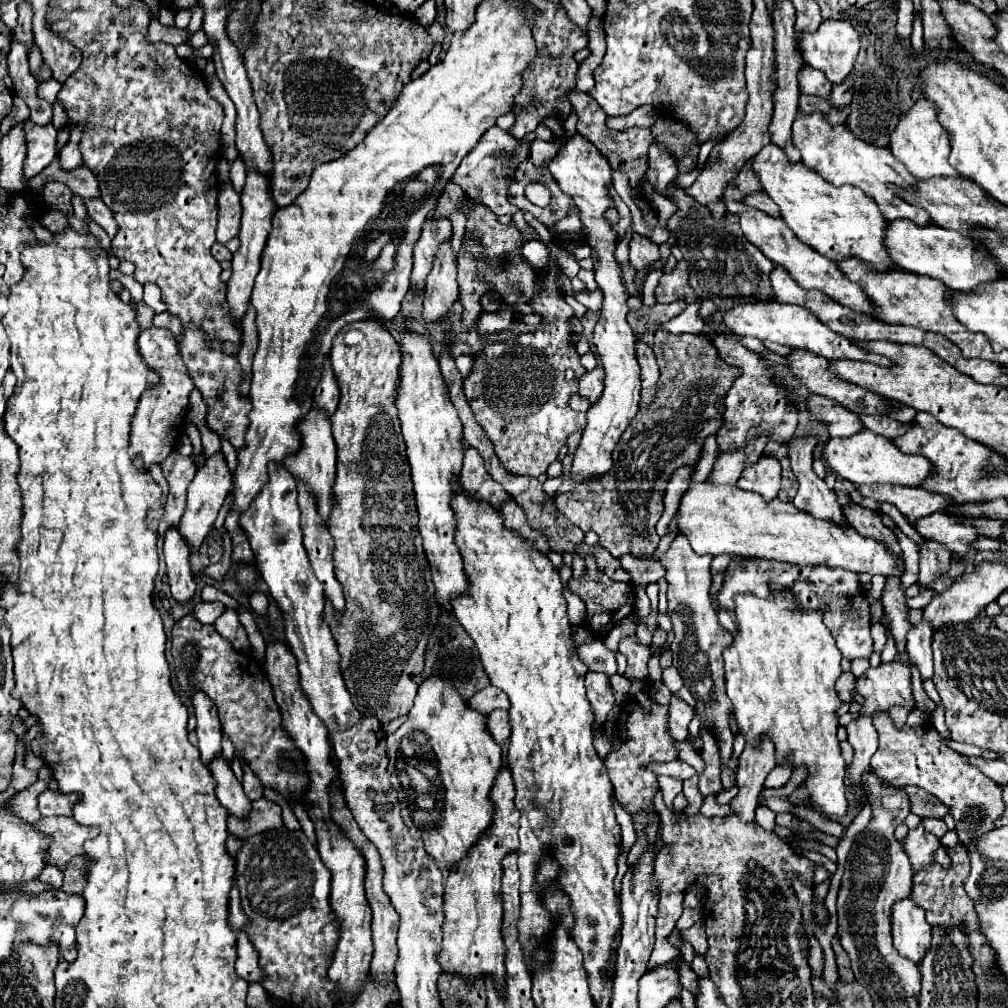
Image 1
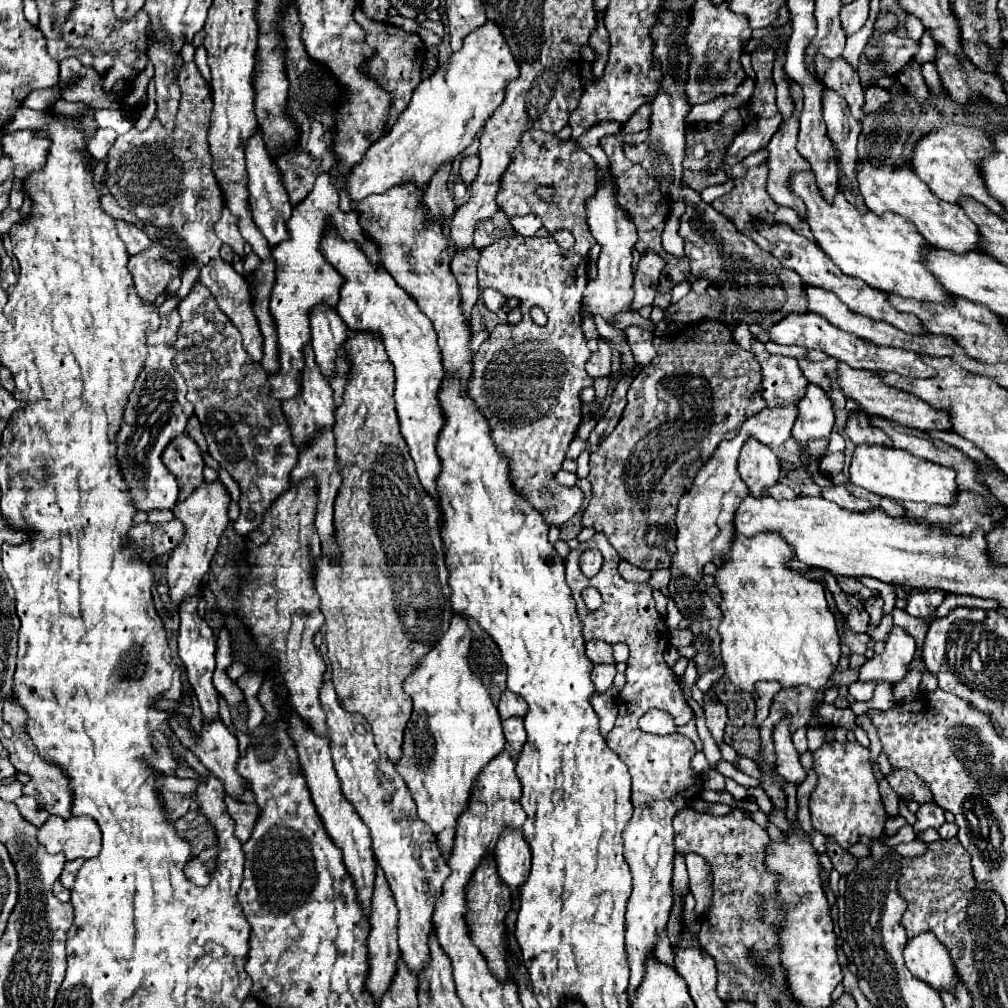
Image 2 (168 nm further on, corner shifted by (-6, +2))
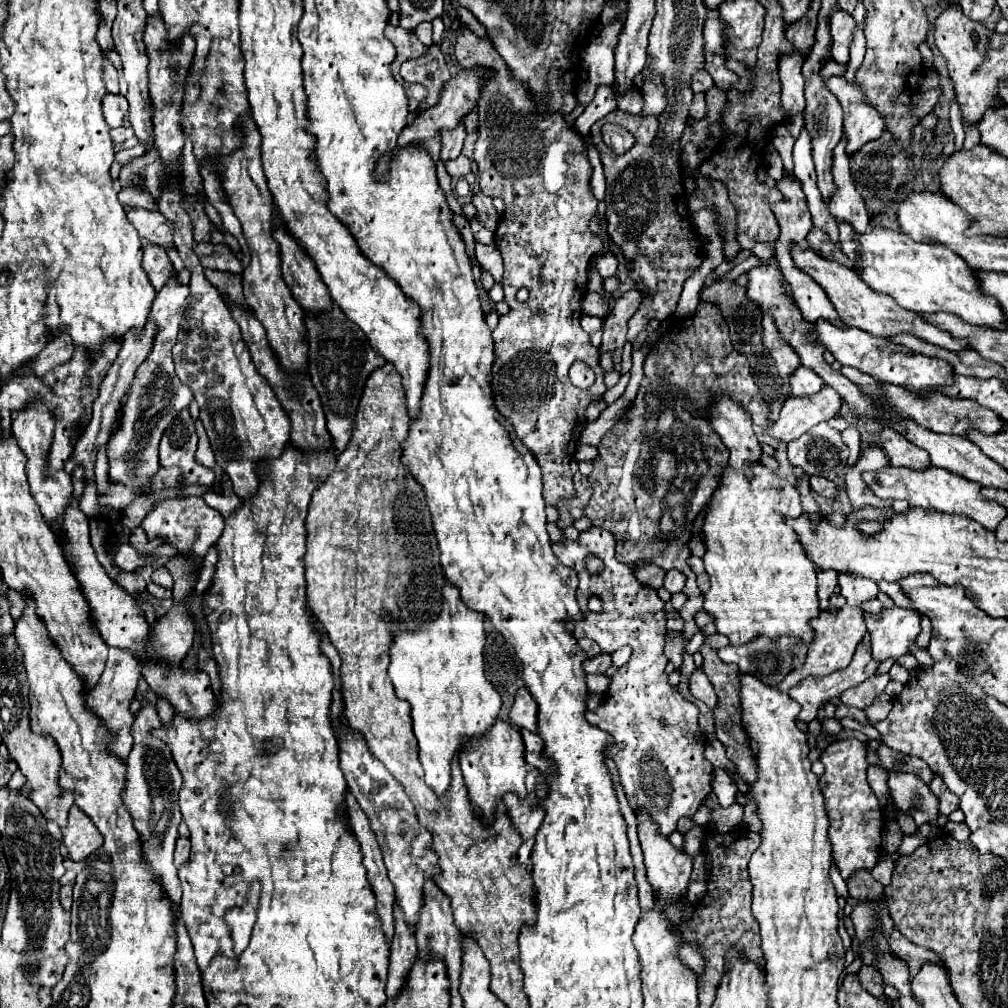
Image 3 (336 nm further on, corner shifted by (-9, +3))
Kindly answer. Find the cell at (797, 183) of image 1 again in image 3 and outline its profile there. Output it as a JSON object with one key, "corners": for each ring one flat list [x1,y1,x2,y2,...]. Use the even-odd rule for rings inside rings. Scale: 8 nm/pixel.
{"corners":[[840,223,840,249,854,263,858,277,874,291,886,293,904,309,916,313,952,313,962,321,972,325,1002,327,1006,315,1002,313,994,297,980,295,976,277,962,257,946,249,942,243,924,243,912,241,908,235,886,229,882,225,874,227,868,233,856,233,850,223],[862,261,862,267,856,263]]}

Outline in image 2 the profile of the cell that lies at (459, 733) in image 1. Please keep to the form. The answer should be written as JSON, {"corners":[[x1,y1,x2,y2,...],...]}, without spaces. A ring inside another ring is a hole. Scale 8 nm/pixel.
{"corners":[[455,614,443,638,421,658,413,674,409,674,409,678,405,678,403,682,405,694,409,694,413,700,413,714,405,728,403,756,397,762,397,772,405,780,409,792,413,794,419,820,429,824,433,834,439,834,447,826,457,826,457,818,467,808,471,788,477,776,489,760,493,760,499,752,505,750,505,736,501,730,499,712,491,702,491,696,483,682,469,668,471,636,473,634,467,620,461,614]]}

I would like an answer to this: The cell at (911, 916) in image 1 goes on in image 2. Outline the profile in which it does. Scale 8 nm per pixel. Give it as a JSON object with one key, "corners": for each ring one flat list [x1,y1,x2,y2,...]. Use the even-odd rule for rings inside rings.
{"corners":[[923,932,907,942,905,964,913,978,927,982,937,992,945,990,953,994,959,982,949,952,931,932]]}

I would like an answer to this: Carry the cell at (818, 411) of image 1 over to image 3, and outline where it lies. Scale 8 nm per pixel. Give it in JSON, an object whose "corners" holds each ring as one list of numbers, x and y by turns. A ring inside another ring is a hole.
{"corners":[[882,429,880,431,880,447,888,455,890,463,896,467,912,467,912,469,926,469,930,465,928,453,924,449,916,447,908,439,904,439,894,429]]}

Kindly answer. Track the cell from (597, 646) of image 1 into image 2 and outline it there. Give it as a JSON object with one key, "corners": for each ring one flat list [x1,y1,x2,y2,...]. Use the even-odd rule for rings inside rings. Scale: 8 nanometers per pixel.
{"corners":[[589,640,587,642,587,656,595,664,611,664,613,662,613,648,603,640]]}

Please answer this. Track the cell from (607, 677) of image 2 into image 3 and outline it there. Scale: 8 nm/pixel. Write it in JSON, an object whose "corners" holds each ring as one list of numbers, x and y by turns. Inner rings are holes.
{"corners":[[600,653,598,657,588,659,588,661,584,663,584,671,586,671,586,673,596,673,596,675,606,673,610,667,612,667,612,657,610,657,608,653]]}

